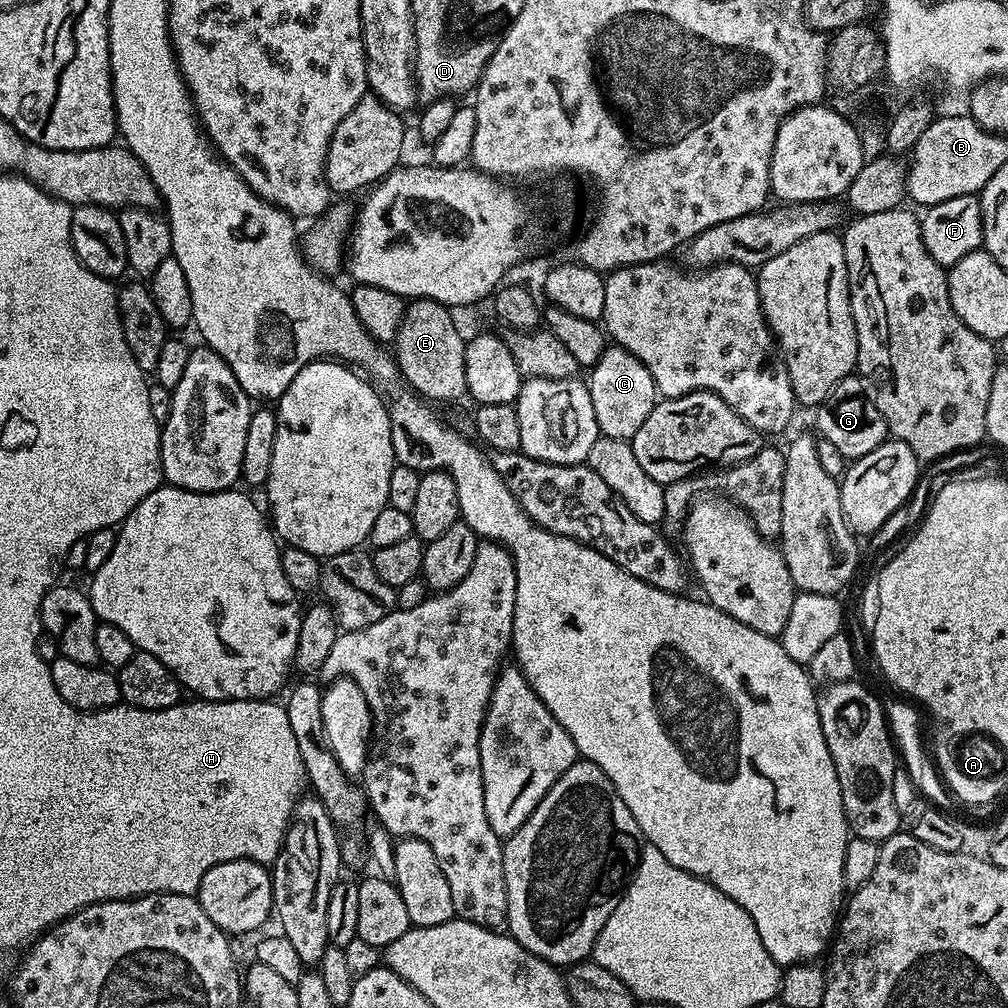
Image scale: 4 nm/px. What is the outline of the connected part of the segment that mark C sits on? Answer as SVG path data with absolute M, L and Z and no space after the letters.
M619 346L605 347L598 362L590 369L586 383L590 390L590 402L594 402L594 418L598 418L598 426L602 436L631 441L634 434L650 418L650 410L658 402L658 393L654 378L650 378L650 370L634 358L625 348Z

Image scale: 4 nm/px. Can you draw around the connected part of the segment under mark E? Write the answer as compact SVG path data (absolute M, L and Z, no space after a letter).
M412 300L404 309L402 326L394 341L400 373L413 392L425 401L456 400L467 393L464 346L466 336L456 329L456 320L445 305L433 300Z

